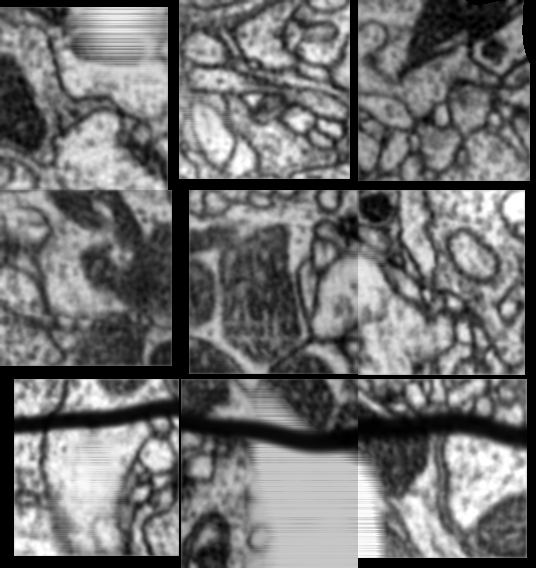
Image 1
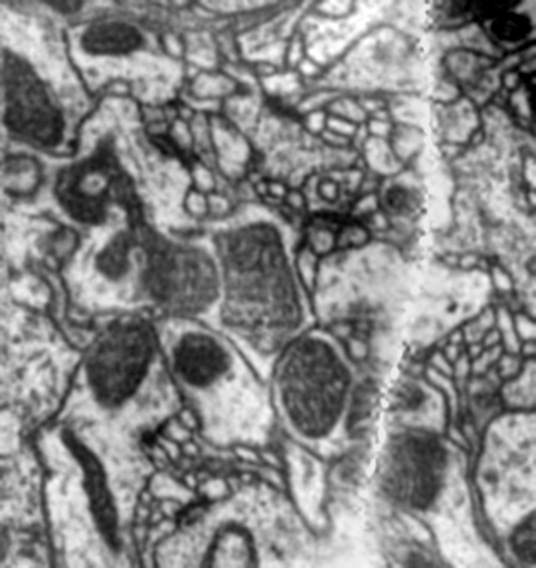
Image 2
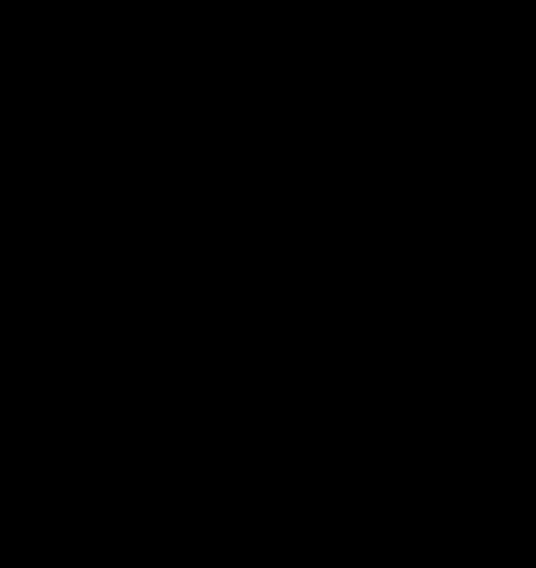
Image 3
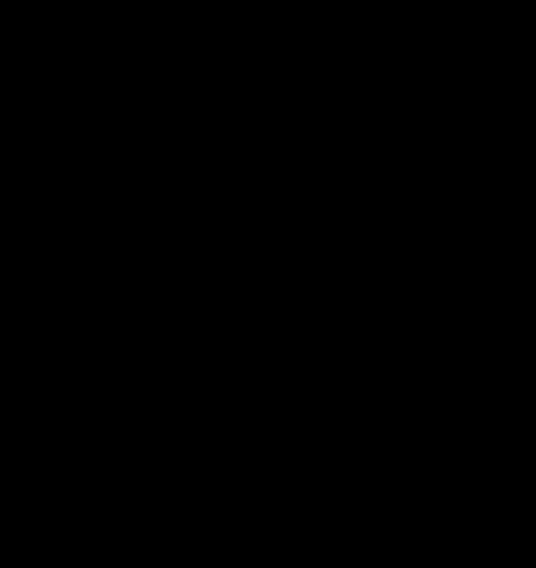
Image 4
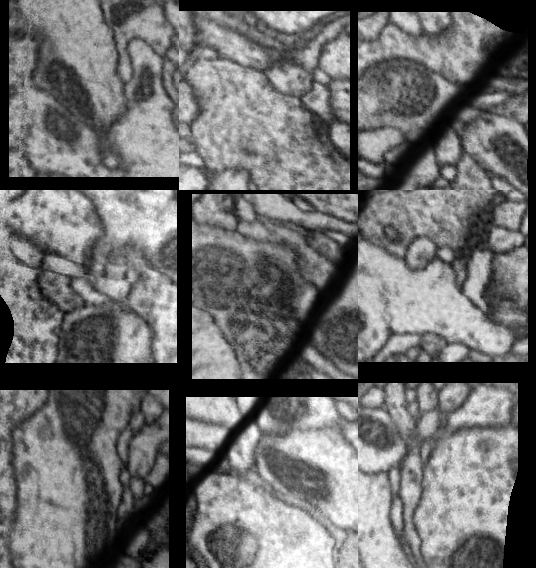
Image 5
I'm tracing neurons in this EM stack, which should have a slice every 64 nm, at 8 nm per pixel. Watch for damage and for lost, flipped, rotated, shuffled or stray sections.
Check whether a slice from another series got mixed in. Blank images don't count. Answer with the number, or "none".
none

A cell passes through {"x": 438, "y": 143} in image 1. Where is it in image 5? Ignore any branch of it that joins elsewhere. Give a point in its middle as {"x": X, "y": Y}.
{"x": 450, "y": 150}

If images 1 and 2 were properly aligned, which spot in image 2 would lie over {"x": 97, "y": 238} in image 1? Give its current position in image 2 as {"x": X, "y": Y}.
{"x": 113, "y": 240}

